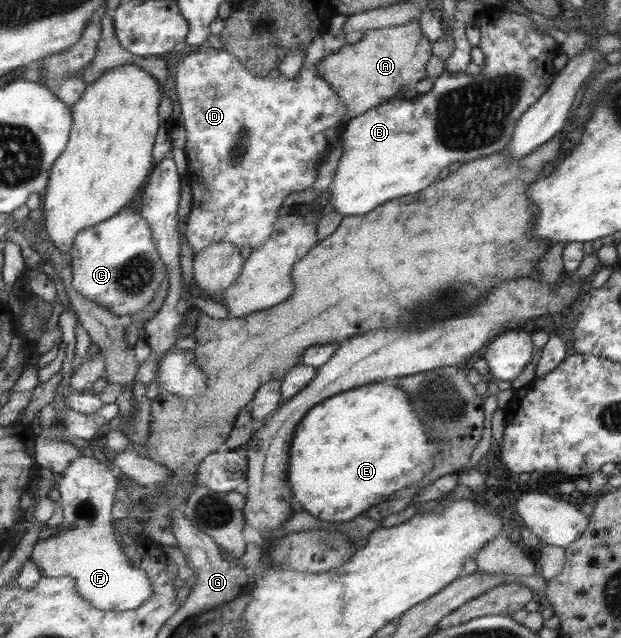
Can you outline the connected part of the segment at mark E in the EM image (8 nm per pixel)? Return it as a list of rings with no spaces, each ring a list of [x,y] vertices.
[[[386,379],[386,382],[370,383],[335,394],[314,405],[294,426],[286,485],[293,500],[300,502],[302,510],[319,521],[339,523],[352,520],[370,506],[389,501],[402,488],[417,485],[426,472],[430,472],[438,446],[432,444],[426,435],[428,431],[420,424],[416,412],[412,412],[408,396],[396,386],[394,380]]]

